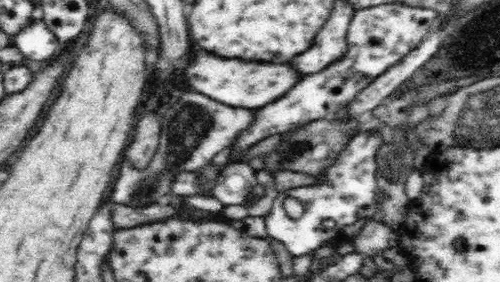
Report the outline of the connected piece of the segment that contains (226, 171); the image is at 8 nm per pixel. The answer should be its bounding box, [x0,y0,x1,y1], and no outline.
[207,161,259,206]

